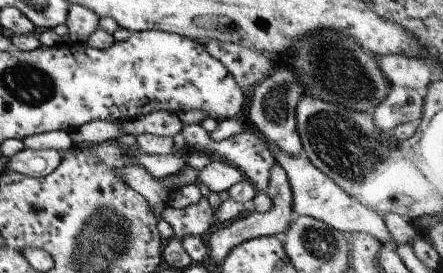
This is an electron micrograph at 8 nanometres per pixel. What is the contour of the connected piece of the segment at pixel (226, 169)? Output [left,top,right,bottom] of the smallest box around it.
[198,157,244,193]

